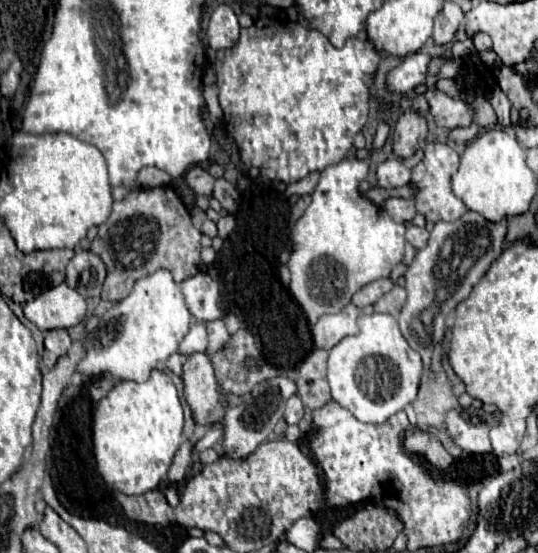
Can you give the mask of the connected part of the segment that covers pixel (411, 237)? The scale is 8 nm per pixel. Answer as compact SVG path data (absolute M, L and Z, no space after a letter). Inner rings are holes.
M409 226L409 228L407 228L405 238L407 238L407 240L409 240L417 250L421 250L421 248L425 248L425 246L427 246L429 230L427 230L427 228L417 228L417 226Z

